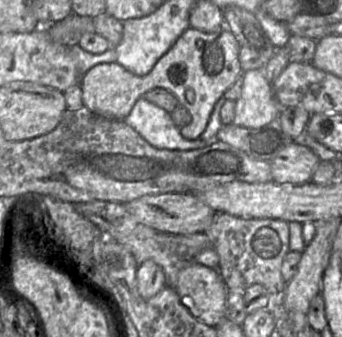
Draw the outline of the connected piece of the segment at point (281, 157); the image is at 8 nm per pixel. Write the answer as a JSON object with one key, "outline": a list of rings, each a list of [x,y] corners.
{"outline":[[[293,142],[281,150],[271,163],[271,181],[283,184],[311,182],[321,159],[303,143]]]}

